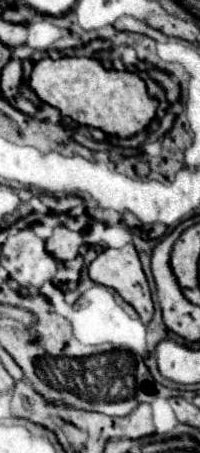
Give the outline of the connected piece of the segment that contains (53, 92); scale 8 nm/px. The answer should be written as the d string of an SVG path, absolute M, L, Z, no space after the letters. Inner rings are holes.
M48 57L40 59L34 63L28 85L42 103L52 105L64 117L122 139L140 133L158 109L158 101L146 93L146 85L136 73L114 69L106 71L100 61L90 57L62 57L56 61Z

